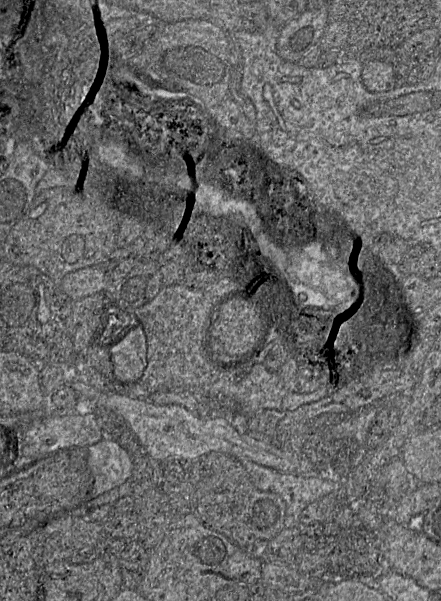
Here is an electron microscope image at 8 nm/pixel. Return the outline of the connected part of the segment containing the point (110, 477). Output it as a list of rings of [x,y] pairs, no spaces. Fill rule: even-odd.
[[[111,438],[82,447],[86,449],[88,467],[92,475],[92,485],[88,487],[90,496],[98,497],[125,482],[133,473],[133,460],[127,450]]]

